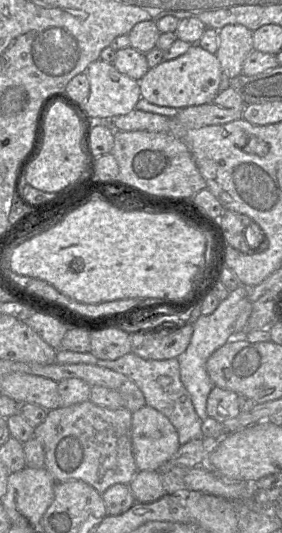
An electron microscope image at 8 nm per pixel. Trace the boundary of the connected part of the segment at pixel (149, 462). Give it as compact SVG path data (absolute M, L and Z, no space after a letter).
M147 404L132 414L131 443L138 471L159 471L181 446L170 420Z

